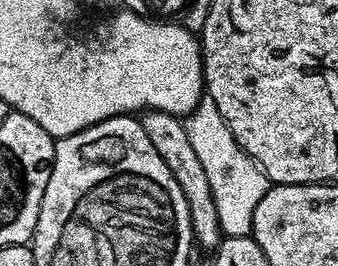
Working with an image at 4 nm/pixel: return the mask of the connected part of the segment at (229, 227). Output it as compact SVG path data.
M207 93L202 94L197 108L190 115L184 116L183 122L187 138L207 173L211 197L215 197L215 213L219 213L222 236L249 235L253 230L255 209L271 186L268 177L243 150L239 141L235 141L231 129L227 129L227 121L223 121L223 113L219 113L215 101L211 101Z

